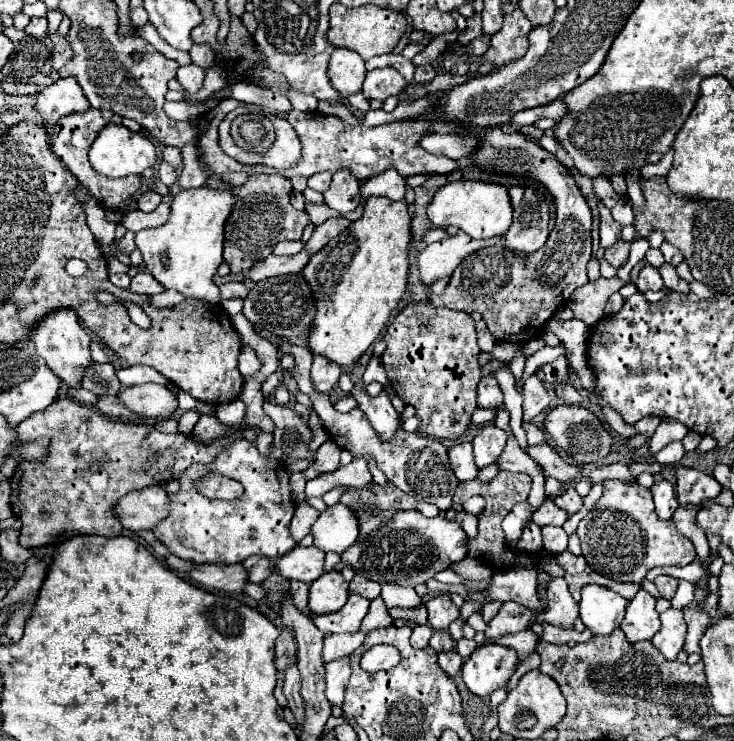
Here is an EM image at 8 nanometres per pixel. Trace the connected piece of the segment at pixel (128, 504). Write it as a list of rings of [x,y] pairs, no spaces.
[[[149,486],[125,494],[125,498],[113,506],[113,514],[121,526],[131,532],[151,530],[161,518],[165,518],[167,502],[167,492],[161,486]]]

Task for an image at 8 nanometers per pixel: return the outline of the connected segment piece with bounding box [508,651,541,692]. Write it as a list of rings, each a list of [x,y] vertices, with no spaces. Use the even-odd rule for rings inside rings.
[[[533,652],[533,654],[529,655],[516,669],[515,673],[511,678],[509,679],[508,682],[508,692],[513,690],[519,681],[519,679],[526,674],[527,672],[533,670],[533,669],[538,669],[541,664],[541,658],[537,654],[537,652]]]

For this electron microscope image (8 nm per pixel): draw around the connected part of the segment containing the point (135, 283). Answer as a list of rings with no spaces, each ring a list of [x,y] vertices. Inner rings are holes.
[[[139,272],[131,280],[129,290],[135,294],[161,294],[161,292],[165,292],[165,286],[161,286],[149,272]]]

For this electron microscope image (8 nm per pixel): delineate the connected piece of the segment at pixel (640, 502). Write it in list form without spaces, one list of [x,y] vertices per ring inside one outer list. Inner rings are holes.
[[[605,480],[603,482],[603,496],[595,502],[593,510],[579,522],[577,536],[583,548],[583,558],[589,566],[593,566],[595,572],[599,572],[605,578],[617,580],[617,582],[635,582],[641,584],[645,574],[655,566],[687,566],[695,560],[695,546],[693,542],[683,536],[673,520],[659,520],[653,506],[653,496],[649,488],[643,488],[639,484],[625,484],[621,480]]]

